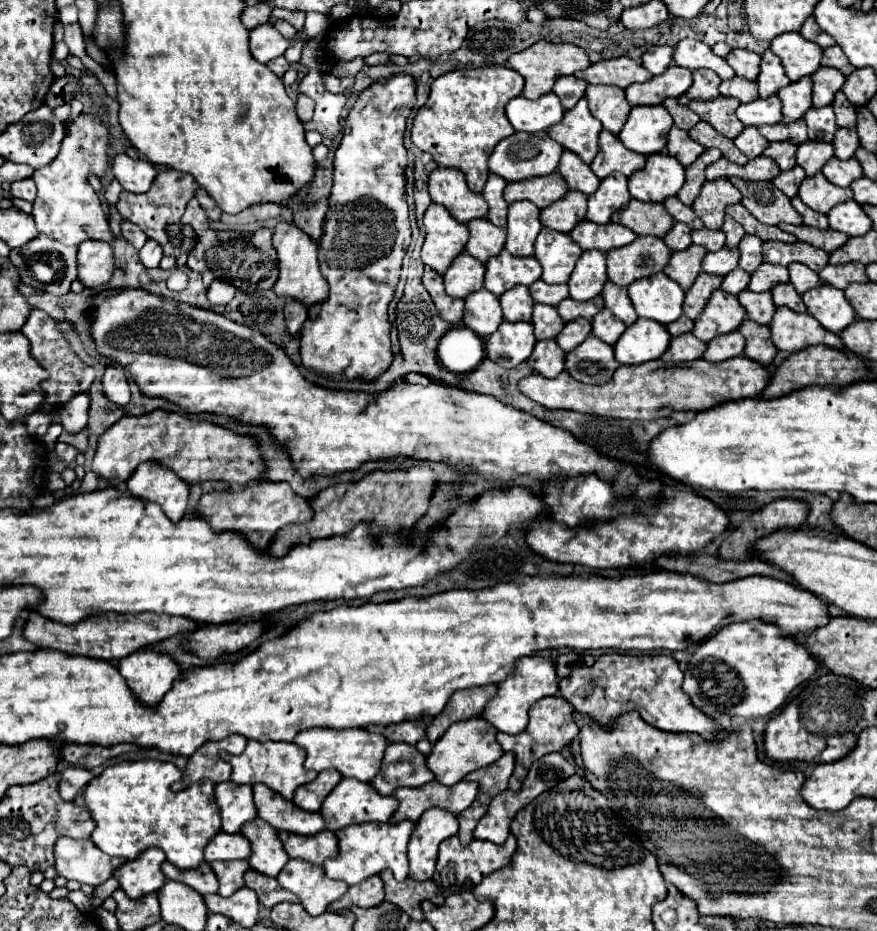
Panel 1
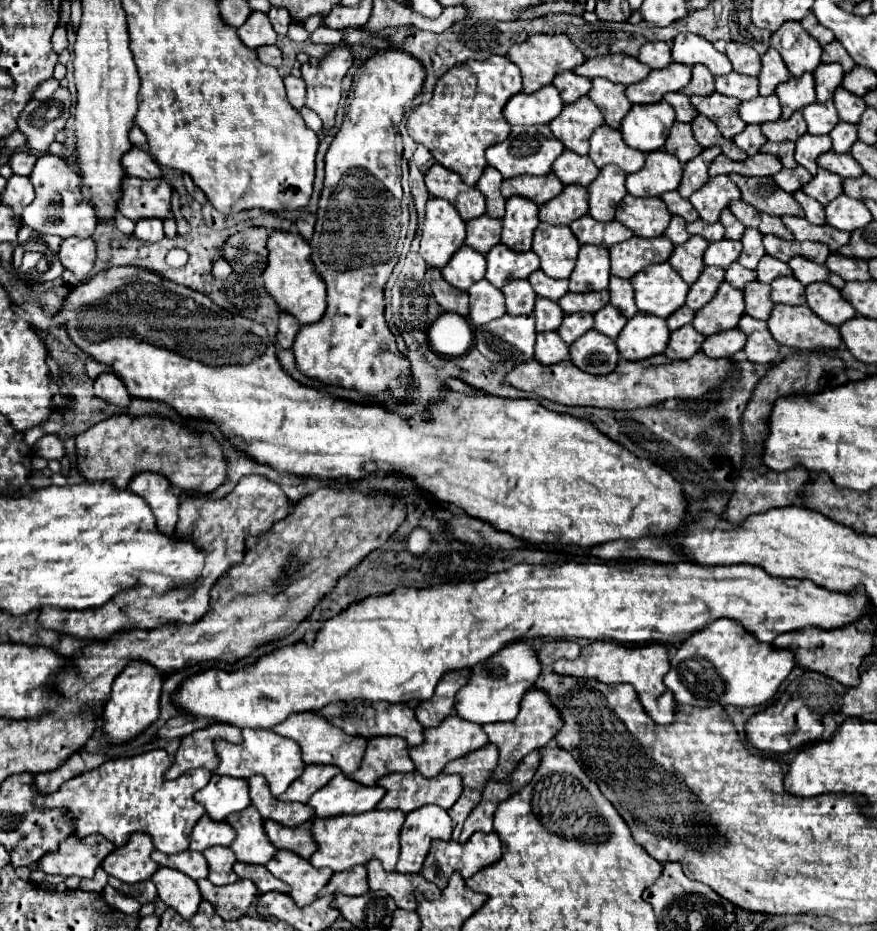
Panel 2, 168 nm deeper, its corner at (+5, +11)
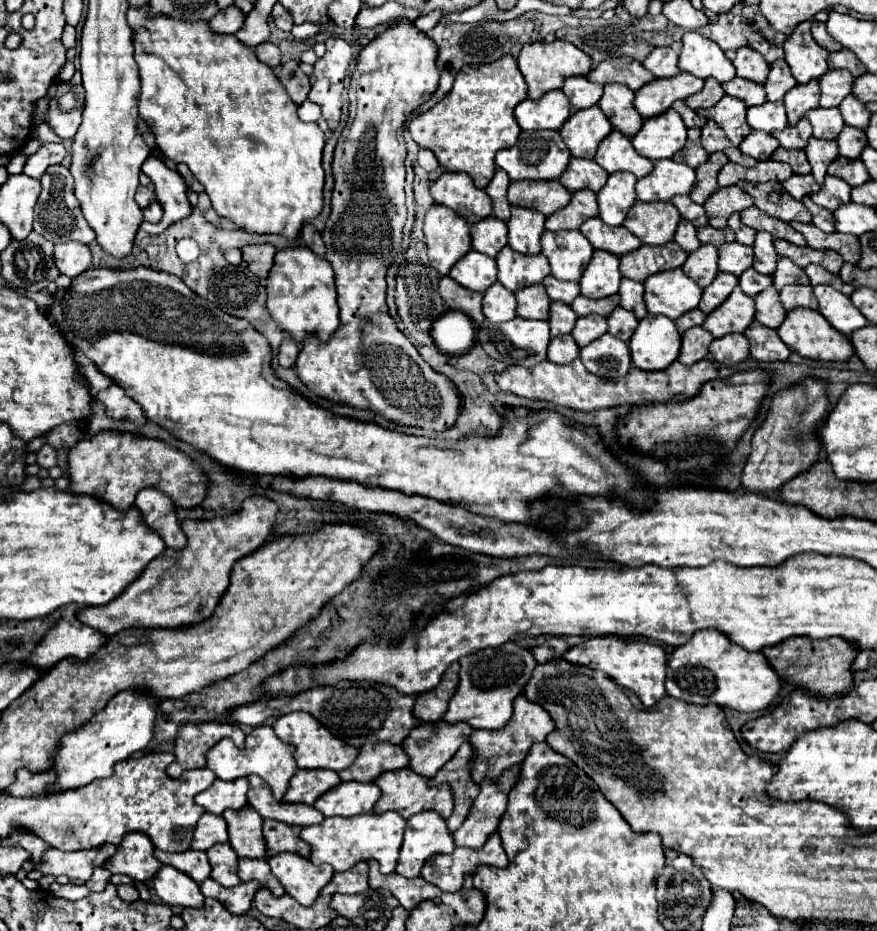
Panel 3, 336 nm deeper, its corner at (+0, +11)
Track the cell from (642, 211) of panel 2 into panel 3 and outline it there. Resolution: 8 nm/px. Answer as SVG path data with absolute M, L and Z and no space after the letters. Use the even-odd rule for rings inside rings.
M636 201L622 225L636 237L640 237L642 243L666 245L674 239L678 221L680 213L670 201Z

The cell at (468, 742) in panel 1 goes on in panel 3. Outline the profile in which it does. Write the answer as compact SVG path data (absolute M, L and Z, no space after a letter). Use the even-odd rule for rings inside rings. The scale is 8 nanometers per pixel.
M420 723L412 729L406 743L402 743L410 757L410 769L432 779L436 771L452 759L458 747L470 739L472 731L468 723Z

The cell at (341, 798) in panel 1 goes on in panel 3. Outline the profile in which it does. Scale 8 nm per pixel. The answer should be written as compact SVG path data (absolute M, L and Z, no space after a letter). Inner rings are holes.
M342 781L338 787L326 791L314 807L322 811L326 817L342 815L352 817L360 813L370 813L374 803L380 799L380 787L376 783L358 783L358 781Z

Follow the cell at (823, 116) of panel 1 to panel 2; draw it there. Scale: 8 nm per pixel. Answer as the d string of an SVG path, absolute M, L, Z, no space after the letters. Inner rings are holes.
M829 101L829 103L813 103L809 107L803 107L801 113L803 113L805 121L807 121L807 127L809 127L807 131L811 135L829 135L831 129L839 121L833 101Z

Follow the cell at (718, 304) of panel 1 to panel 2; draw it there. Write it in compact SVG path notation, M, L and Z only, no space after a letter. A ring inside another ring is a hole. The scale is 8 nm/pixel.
M727 281L721 283L717 295L695 313L693 327L703 335L715 335L727 329L737 327L739 319L745 313L743 291L731 287Z

